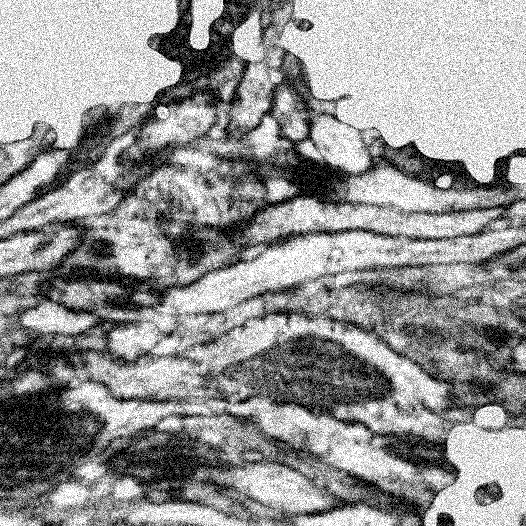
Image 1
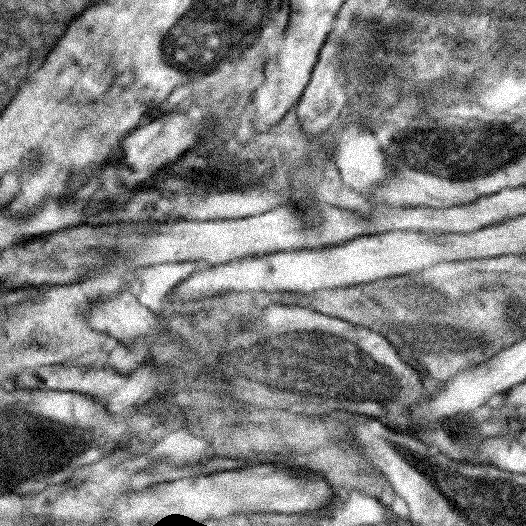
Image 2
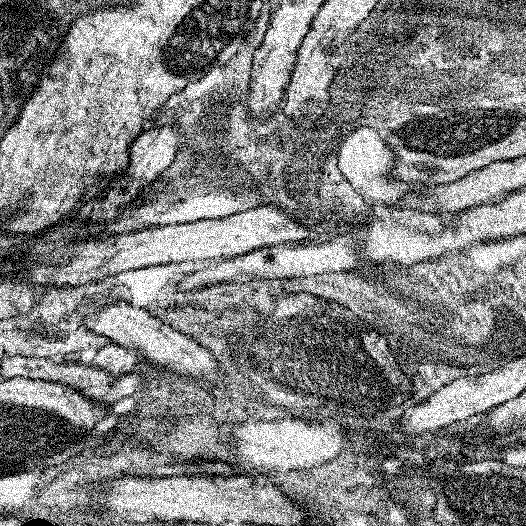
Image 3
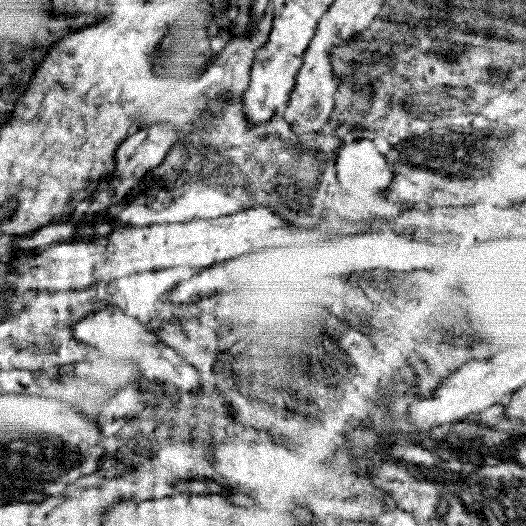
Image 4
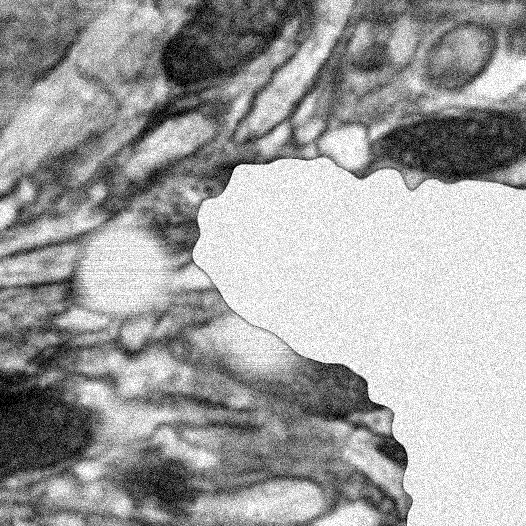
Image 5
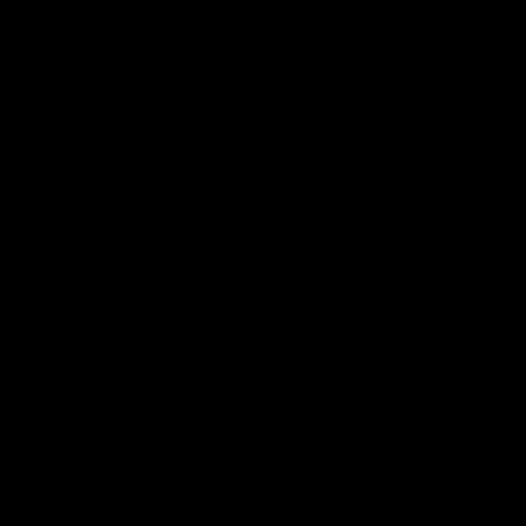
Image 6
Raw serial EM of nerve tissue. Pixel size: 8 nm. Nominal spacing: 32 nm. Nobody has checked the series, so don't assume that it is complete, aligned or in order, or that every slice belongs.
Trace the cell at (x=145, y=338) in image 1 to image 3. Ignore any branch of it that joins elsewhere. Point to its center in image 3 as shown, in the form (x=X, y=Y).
(x=119, y=363)

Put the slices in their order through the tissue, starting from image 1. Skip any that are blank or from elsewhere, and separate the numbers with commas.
1, 5, 2, 4, 3

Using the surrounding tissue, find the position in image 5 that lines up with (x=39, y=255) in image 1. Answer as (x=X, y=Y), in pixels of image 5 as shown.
(x=50, y=268)

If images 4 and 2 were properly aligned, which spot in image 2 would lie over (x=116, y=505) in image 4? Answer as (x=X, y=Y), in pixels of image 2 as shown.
(x=117, y=493)

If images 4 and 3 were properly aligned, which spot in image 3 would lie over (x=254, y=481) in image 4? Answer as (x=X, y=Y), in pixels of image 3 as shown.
(x=276, y=460)

